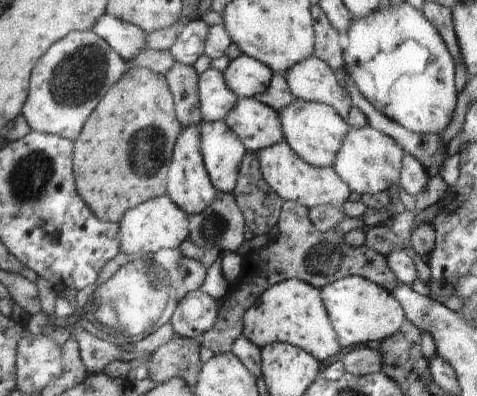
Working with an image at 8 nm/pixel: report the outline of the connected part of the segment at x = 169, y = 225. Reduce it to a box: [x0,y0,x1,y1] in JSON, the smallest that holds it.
[121,194,189,254]

